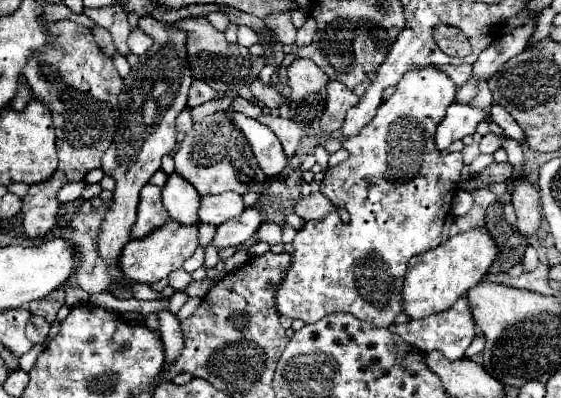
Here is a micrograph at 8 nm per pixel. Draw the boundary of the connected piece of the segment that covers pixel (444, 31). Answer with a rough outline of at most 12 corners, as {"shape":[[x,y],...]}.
{"shape":[[439,23],[434,38],[448,56],[468,56],[470,42],[458,28]]}

